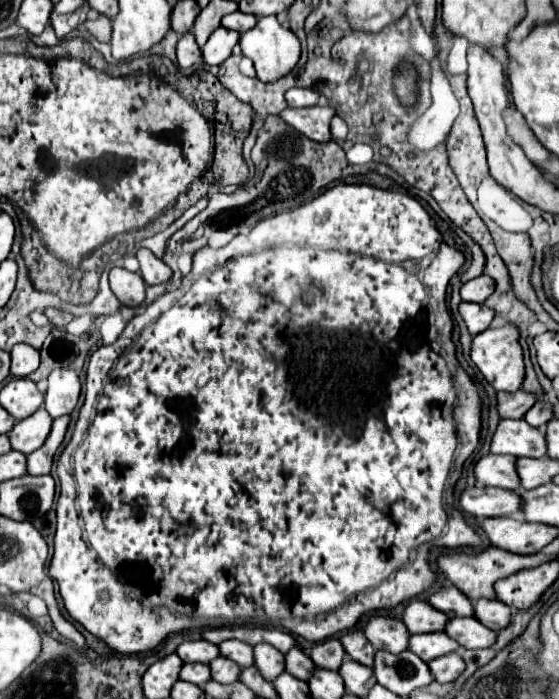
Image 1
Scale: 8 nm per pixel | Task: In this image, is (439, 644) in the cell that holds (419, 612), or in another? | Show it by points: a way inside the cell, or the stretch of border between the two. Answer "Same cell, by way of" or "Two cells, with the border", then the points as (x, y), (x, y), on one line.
Two cells, with the border (410, 635), (444, 631)

